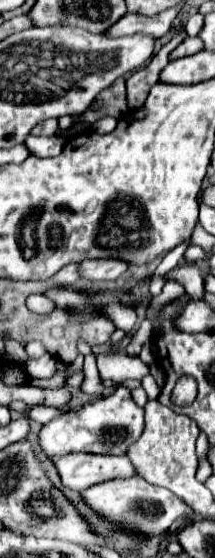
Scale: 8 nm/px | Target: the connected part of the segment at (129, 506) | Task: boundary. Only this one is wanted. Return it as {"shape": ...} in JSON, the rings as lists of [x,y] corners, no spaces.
{"shape":[[[138,475],[118,477],[118,479],[110,479],[110,481],[92,485],[82,493],[82,497],[84,497],[84,503],[98,517],[106,519],[108,523],[114,523],[120,531],[124,531],[140,541],[166,533],[180,515],[192,515],[192,509],[188,505],[184,505],[184,501],[180,497],[172,495],[172,491],[150,485],[148,481],[140,479]]]}

